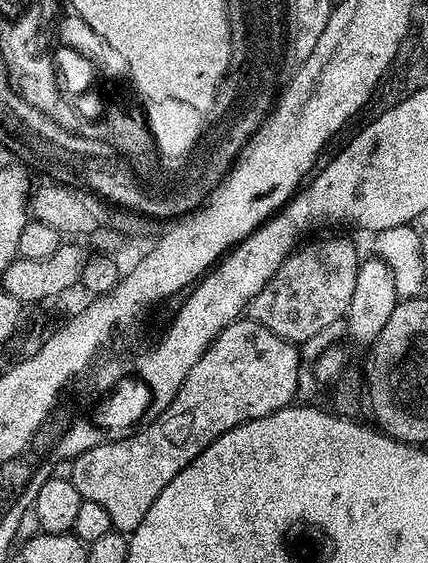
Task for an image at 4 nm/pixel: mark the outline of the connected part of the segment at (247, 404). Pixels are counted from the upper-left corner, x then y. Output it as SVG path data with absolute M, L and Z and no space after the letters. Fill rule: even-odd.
M237 320L214 339L206 353L190 368L182 388L176 398L148 426L144 426L129 438L117 442L104 442L101 446L82 452L77 458L71 459L70 477L74 488L78 488L81 499L93 502L106 508L106 516L110 516L113 527L121 530L124 536L142 524L142 516L158 500L162 488L178 476L190 463L202 453L211 442L218 440L234 427L244 422L258 420L262 416L270 416L282 408L293 405L296 389L300 386L300 354L295 345L278 337L270 328L251 320Z

